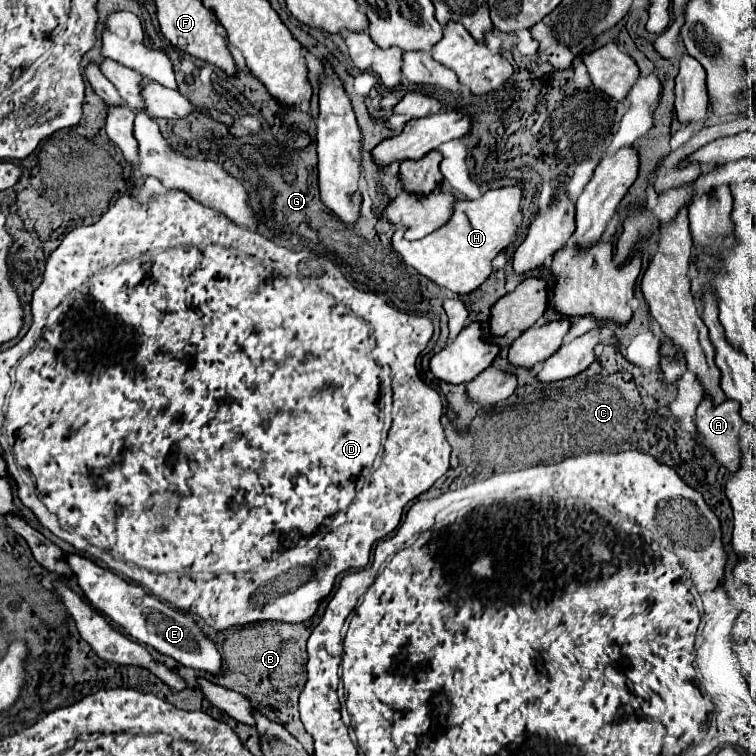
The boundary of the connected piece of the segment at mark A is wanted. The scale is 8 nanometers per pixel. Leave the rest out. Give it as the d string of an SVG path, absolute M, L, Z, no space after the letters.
M707 397L699 403L695 411L695 441L703 449L707 449L715 461L725 465L731 473L739 469L741 451L739 451L739 429L743 425L743 417L739 413L737 401L723 401L719 405L711 405Z

